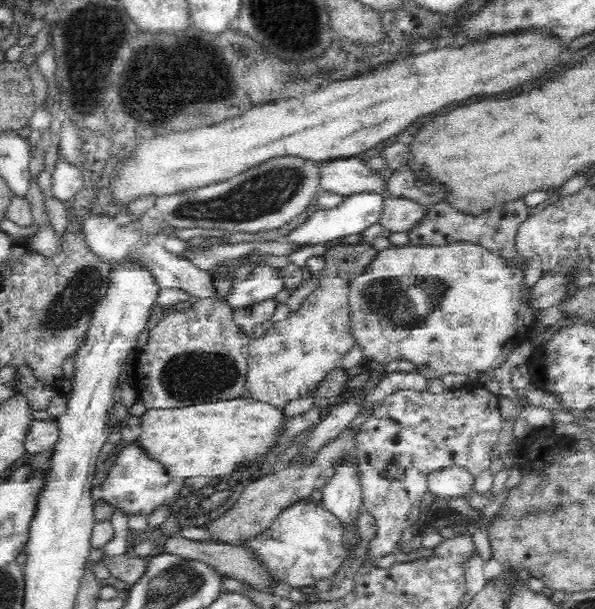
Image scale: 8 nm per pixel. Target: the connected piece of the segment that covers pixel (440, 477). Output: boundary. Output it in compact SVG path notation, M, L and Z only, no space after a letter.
M448 466L427 477L427 490L445 499L466 496L476 487L474 475L462 466Z

